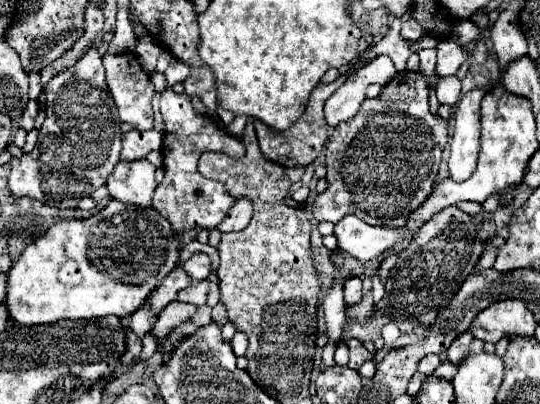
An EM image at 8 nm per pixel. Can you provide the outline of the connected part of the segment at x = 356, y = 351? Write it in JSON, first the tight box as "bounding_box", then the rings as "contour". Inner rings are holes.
{"bounding_box":[347,340,373,370],"contour":[[[349,340],[347,346],[349,346],[349,356],[351,356],[351,360],[349,360],[347,366],[351,366],[353,370],[359,370],[363,362],[367,362],[367,360],[373,358],[373,354],[367,352],[359,340]]]}

